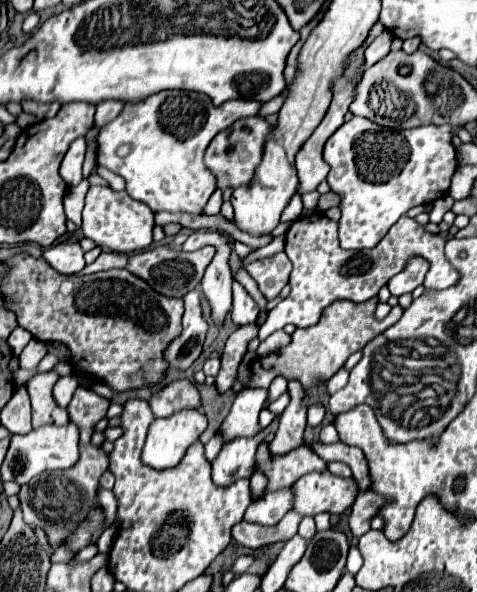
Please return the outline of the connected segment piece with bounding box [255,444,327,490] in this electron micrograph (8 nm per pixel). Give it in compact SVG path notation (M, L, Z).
M261 444L255 468L267 474L269 478L267 490L279 490L279 488L289 488L291 484L295 484L295 480L299 480L309 472L325 470L327 464L309 446L295 448L285 456L271 456L267 444Z

